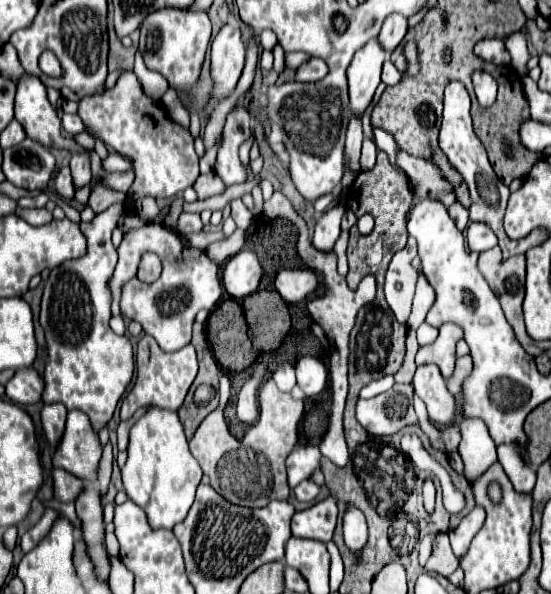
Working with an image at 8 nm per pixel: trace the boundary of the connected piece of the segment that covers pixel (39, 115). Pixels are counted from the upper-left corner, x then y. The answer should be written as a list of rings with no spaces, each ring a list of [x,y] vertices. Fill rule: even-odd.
[[[22,74],[16,80],[16,120],[24,124],[24,130],[30,138],[40,140],[48,148],[66,149],[72,154],[83,152],[85,149],[78,145],[73,138],[60,136],[62,122],[48,102],[46,86],[40,78]]]

